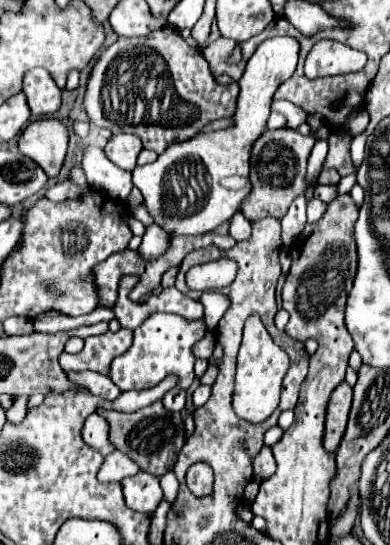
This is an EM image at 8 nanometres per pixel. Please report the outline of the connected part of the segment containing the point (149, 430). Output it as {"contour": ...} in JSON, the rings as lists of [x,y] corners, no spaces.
{"contour":[[[156,401],[140,411],[134,413],[120,413],[120,411],[98,411],[112,423],[112,443],[128,455],[142,471],[148,471],[156,475],[156,463],[158,457],[166,457],[166,439],[184,439],[184,421],[180,413],[164,409],[162,401]]]}

